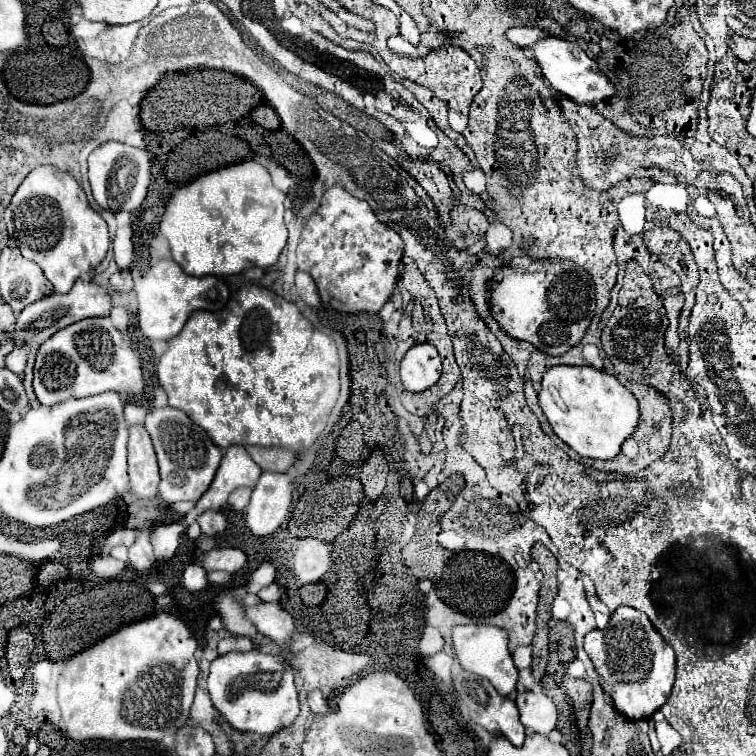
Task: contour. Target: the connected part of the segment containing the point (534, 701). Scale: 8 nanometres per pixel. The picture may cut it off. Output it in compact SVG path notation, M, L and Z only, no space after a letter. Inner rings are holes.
M531 690L517 692L515 702L521 712L521 724L529 732L549 734L555 728L557 708L551 702L551 698L545 696L543 692L531 692Z

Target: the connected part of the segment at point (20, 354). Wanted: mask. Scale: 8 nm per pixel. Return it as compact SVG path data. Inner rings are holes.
M29 347L15 348L5 358L6 368L17 375L22 375L27 364Z

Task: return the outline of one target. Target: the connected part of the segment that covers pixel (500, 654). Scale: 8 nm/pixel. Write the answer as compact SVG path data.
M467 624L467 626L455 626L453 628L453 652L463 670L479 674L481 678L487 678L495 690L503 696L515 690L517 686L517 668L513 664L513 656L507 648L507 632L497 626L481 626L481 624Z

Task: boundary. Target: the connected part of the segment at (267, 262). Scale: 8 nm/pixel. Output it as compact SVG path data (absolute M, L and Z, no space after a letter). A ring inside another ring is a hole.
M255 154L241 164L213 170L177 188L161 218L161 234L169 242L173 242L171 246L173 260L189 276L209 276L209 274L231 276L253 266L259 266L259 268L273 266L279 260L279 254L287 244L283 200L287 196L286 189L290 189L291 184L292 178L284 167L273 160L267 160L265 156Z

